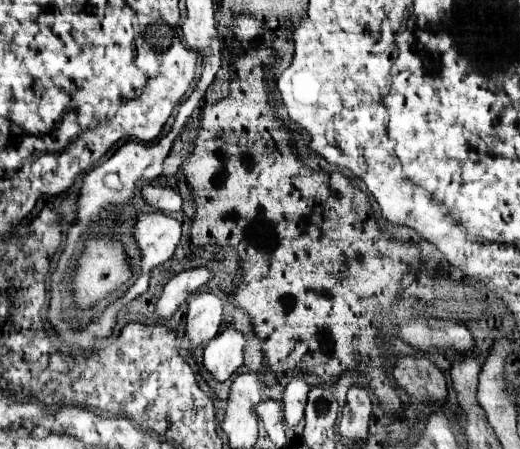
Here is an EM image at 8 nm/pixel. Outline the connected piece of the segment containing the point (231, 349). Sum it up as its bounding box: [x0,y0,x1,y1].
[204,327,244,381]

